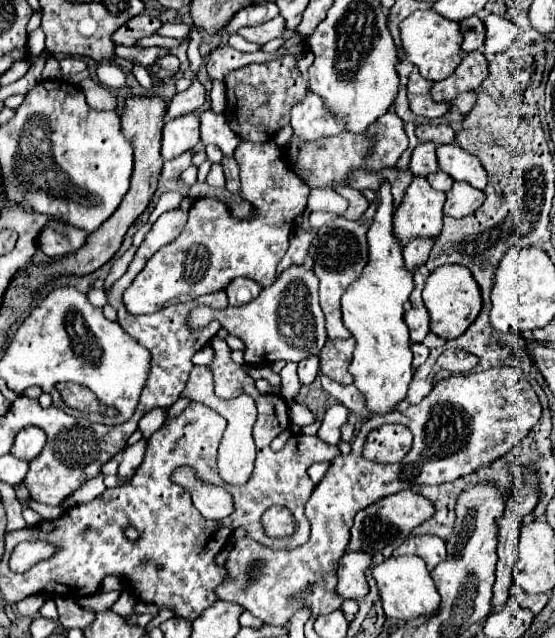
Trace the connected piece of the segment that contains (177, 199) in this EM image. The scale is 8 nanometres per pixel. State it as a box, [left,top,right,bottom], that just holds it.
[149,191,183,223]

